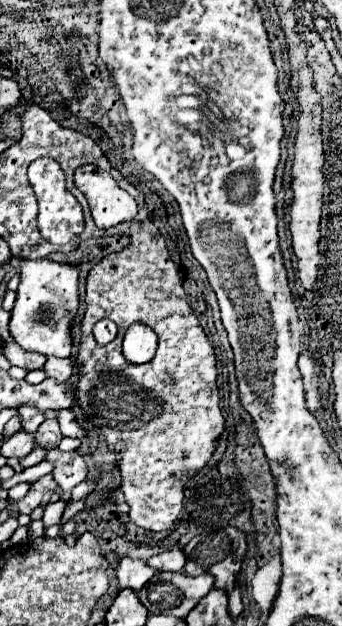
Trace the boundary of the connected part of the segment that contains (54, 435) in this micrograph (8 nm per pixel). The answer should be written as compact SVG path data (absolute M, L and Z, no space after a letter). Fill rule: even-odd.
M45 419L35 433L35 445L43 449L55 449L61 443L61 437L63 435L59 431L57 419Z

